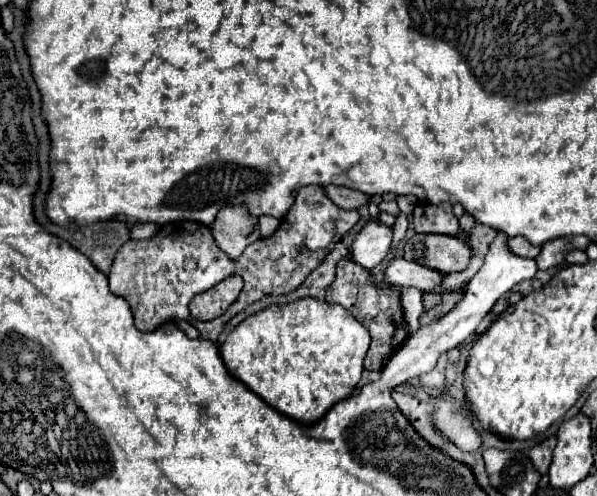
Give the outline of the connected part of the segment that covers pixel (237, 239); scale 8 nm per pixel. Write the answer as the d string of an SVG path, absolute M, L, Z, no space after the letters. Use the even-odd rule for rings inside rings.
M241 207L221 209L209 229L217 247L223 249L231 259L239 259L245 247L261 237L257 217L251 217L247 209Z

